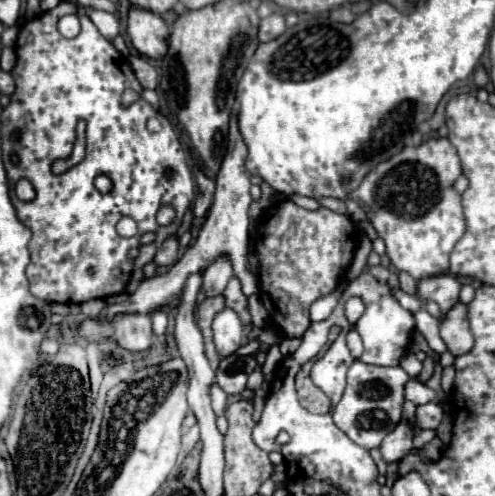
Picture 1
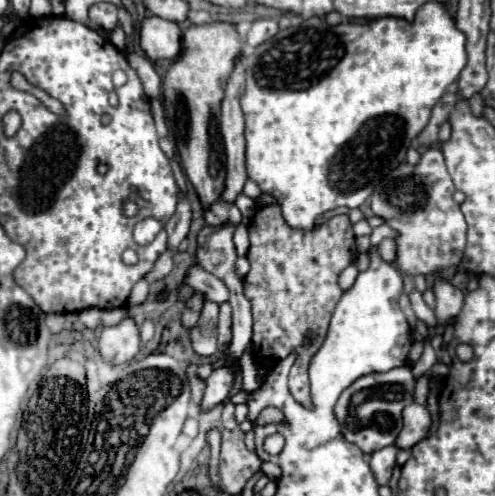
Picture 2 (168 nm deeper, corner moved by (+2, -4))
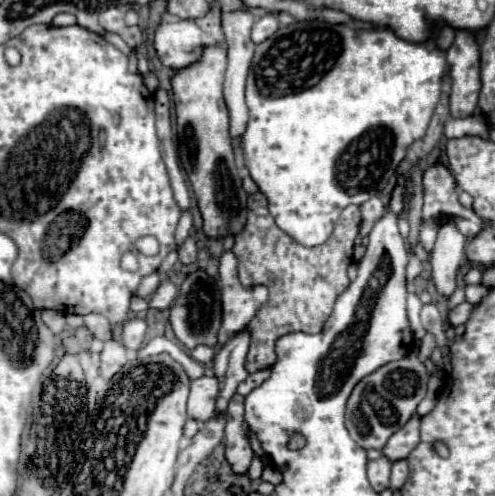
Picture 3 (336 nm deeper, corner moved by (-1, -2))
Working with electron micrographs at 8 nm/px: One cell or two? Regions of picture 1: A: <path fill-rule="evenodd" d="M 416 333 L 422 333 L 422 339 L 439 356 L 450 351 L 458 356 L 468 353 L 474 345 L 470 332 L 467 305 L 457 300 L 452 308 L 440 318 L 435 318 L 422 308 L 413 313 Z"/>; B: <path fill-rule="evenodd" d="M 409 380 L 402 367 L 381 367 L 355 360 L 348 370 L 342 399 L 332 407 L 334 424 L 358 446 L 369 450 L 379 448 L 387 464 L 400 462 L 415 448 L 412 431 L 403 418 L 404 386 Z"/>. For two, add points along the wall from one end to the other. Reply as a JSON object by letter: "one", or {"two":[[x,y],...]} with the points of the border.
{"A":{"two":[[440,318],[438,320],[438,331],[447,350]]},"B":{"two":[[402,417],[384,437],[379,447]]}}

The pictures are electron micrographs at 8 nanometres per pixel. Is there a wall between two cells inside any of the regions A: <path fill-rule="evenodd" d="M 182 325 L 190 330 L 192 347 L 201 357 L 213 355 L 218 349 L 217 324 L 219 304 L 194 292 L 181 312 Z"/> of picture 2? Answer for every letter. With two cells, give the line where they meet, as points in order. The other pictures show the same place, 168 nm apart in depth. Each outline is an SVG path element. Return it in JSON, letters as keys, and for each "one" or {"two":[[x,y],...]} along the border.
{"A":{"two":[[205,299],[202,303],[197,323],[191,330]]}}

